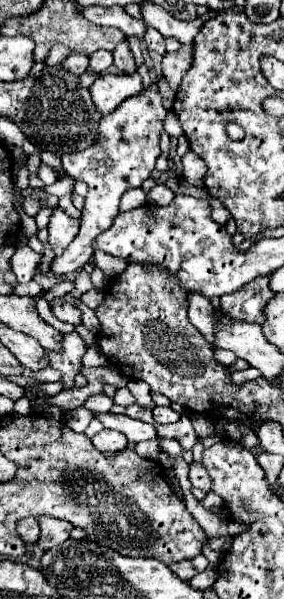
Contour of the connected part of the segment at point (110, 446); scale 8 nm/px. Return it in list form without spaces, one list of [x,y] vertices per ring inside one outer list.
[[[102,430],[100,434],[96,434],[92,438],[92,444],[100,452],[120,452],[120,450],[126,448],[128,440],[126,440],[124,434],[116,432],[116,430]]]

